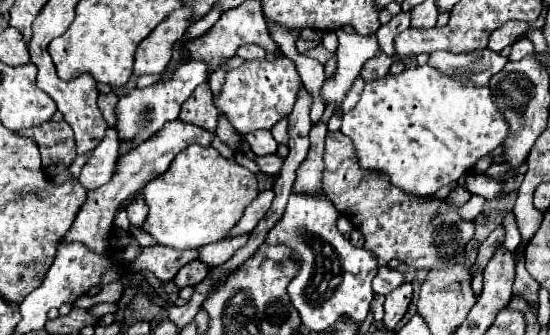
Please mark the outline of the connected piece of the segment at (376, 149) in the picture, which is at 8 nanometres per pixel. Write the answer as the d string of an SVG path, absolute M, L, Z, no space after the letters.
M421 65L405 69L399 75L385 75L383 79L367 83L359 103L343 115L341 133L353 141L361 169L381 171L389 177L391 185L399 187L407 195L429 197L443 185L459 181L459 177L469 173L479 159L501 147L509 135L509 125L495 105L489 85L477 87L471 81L461 83L431 65Z

